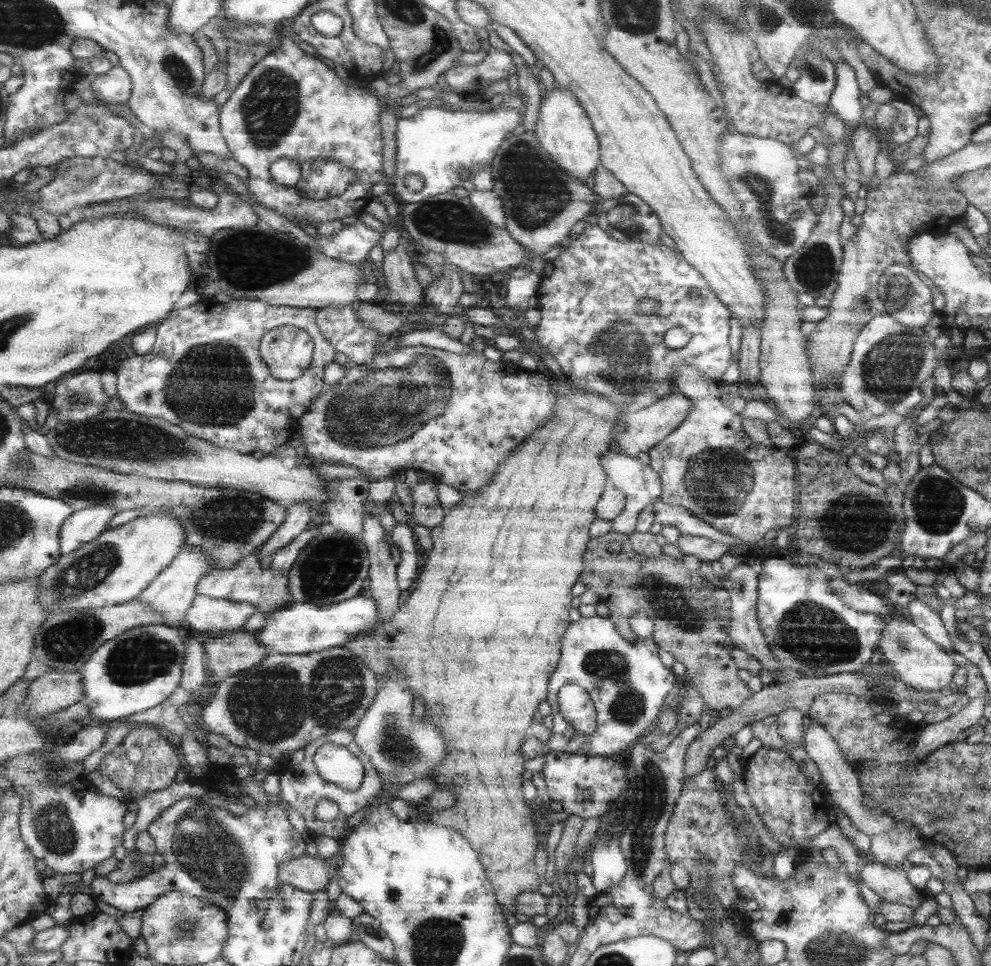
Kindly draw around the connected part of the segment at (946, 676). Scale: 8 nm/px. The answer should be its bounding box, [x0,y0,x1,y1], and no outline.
[879,613,958,693]

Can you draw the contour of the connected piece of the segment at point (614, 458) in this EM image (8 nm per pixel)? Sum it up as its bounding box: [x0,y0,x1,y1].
[600,451,662,535]

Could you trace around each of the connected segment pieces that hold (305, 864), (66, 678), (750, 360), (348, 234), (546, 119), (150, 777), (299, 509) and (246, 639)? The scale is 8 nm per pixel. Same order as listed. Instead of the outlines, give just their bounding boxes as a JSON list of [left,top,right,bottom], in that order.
[[280,854,334,894],[20,671,86,716],[738,328,761,382],[316,220,386,264],[534,88,601,181],[99,726,182,798],[259,503,312,558],[207,631,270,683]]

